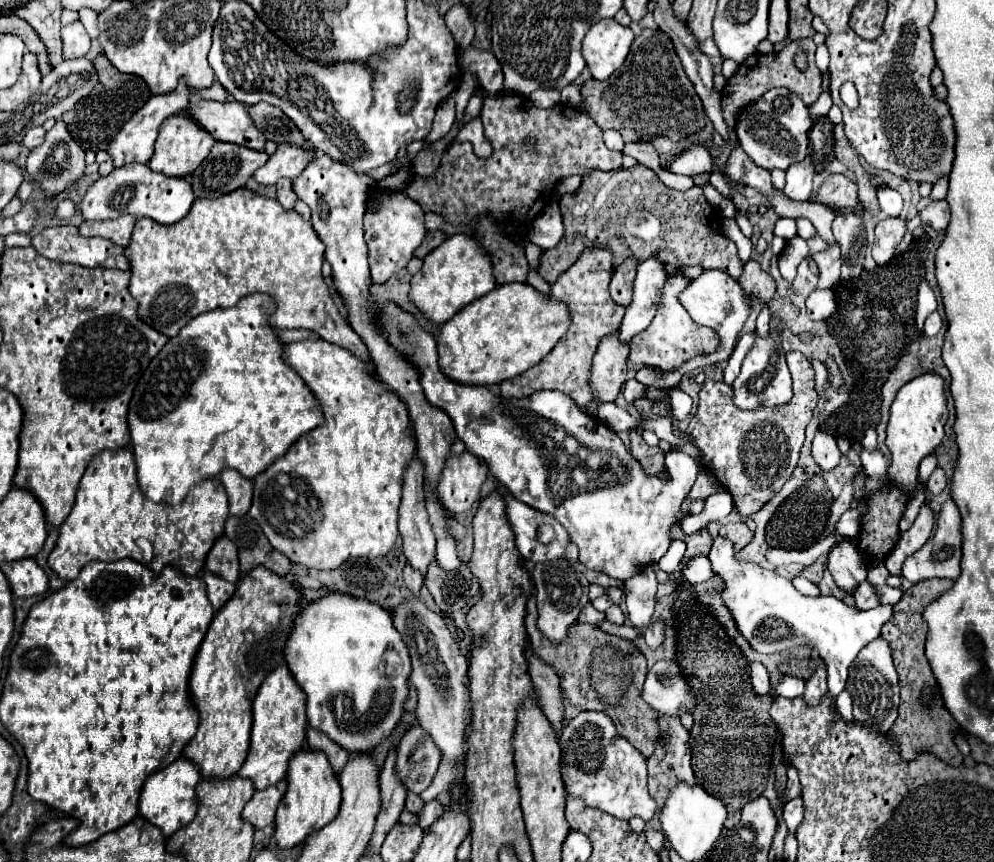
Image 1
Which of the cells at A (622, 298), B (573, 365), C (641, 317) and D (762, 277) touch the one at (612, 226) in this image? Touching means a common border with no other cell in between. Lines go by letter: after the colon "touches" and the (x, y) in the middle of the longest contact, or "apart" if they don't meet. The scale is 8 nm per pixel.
A: touches (625, 260)
B: touches (581, 254)
C: touches (658, 260)
D: touches (742, 271)

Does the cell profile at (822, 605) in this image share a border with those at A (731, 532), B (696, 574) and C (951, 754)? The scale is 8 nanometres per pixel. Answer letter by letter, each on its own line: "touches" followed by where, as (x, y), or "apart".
A: touches (729, 540)
B: touches (711, 566)
C: touches (886, 621)

